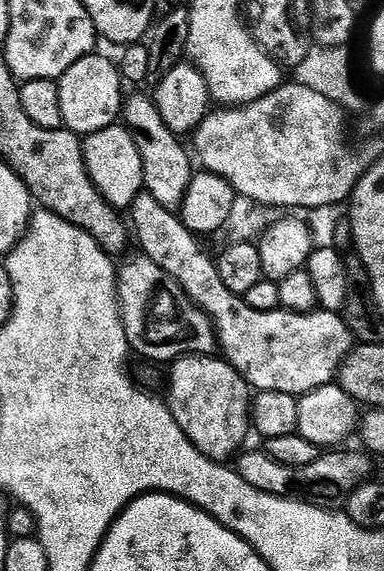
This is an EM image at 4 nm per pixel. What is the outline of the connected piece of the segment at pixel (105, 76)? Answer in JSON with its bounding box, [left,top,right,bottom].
[57,53,124,137]

